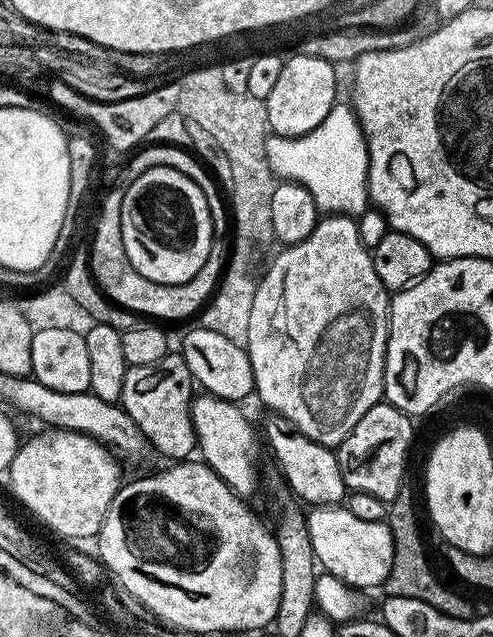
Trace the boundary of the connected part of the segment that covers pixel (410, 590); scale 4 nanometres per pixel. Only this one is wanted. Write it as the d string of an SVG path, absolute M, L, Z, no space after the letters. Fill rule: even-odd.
M399 491L389 505L385 522L393 533L393 565L389 569L389 577L383 582L382 590L393 597L414 597L416 601L425 601L425 605L433 605L433 609L449 617L461 619L470 616L472 611L466 597L446 587L431 568L431 559L427 556L427 547L419 532L419 515L415 512L415 503L409 491Z

